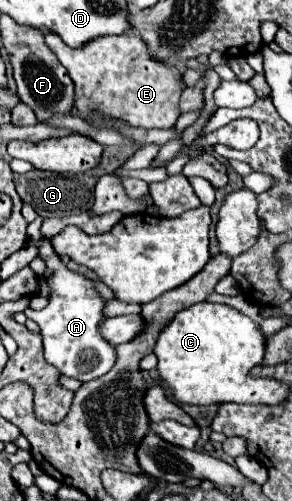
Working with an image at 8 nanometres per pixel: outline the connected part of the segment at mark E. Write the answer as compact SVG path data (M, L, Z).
M45 32L45 42L67 68L69 78L75 84L75 106L85 120L89 120L89 112L97 110L139 128L173 128L179 116L179 94L183 90L179 82L181 74L173 66L155 62L135 32L121 36L99 36L97 40L89 40L89 44L75 50L69 48L59 36L53 36L53 32Z

